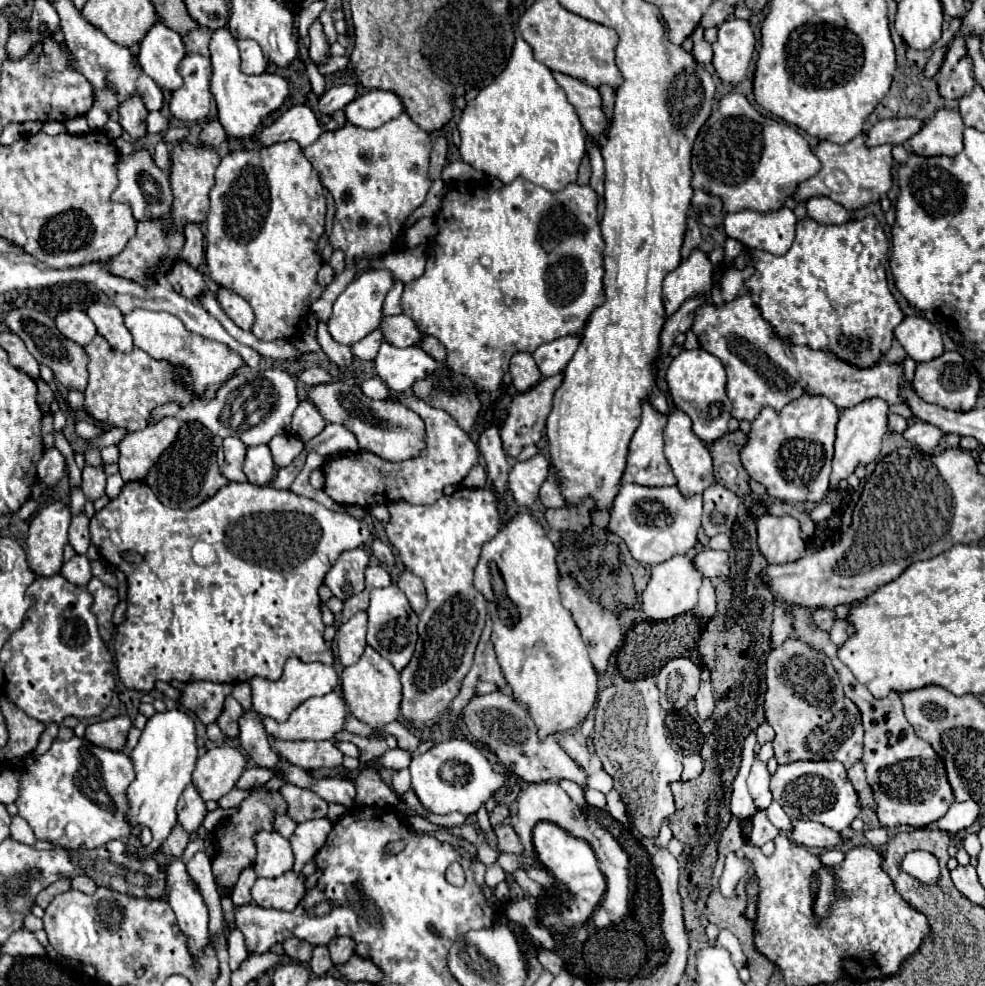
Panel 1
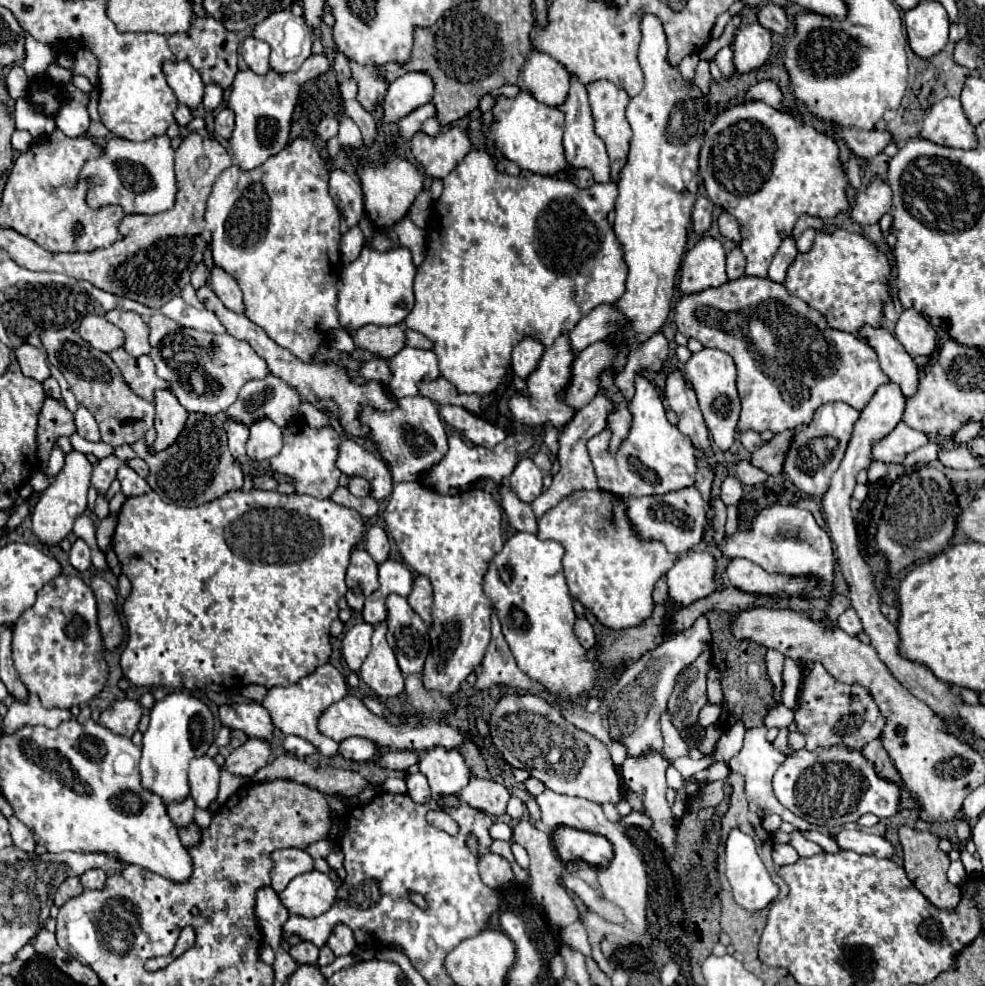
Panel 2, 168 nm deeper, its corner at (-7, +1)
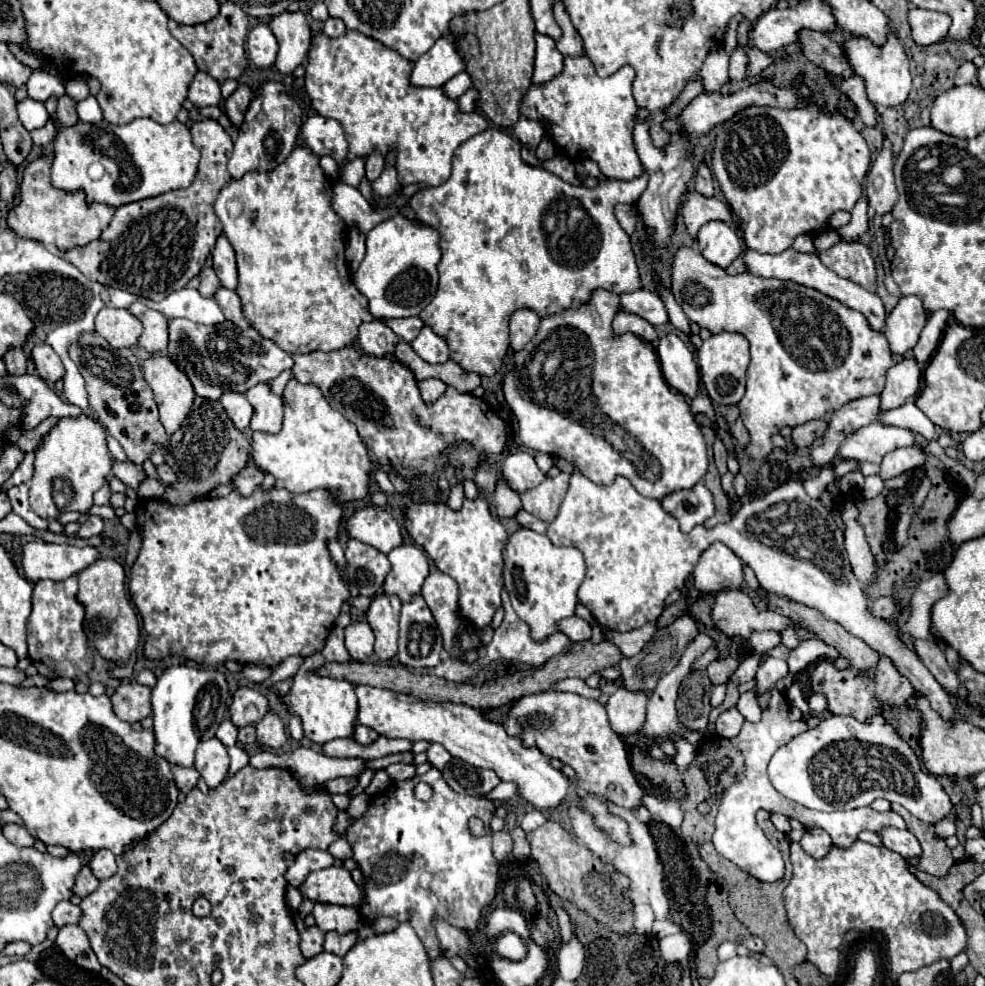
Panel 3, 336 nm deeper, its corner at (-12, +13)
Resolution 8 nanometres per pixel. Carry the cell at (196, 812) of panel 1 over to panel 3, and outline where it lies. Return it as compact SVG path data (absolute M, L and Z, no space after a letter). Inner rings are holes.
M208 739L202 741L196 749L196 771L202 775L202 779L206 781L206 785L210 789L218 787L226 773L228 773L228 765L230 765L230 757L226 747L216 739Z

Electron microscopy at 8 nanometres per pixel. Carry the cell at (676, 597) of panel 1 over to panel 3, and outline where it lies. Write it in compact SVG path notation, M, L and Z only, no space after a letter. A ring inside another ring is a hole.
M712 543L702 551L694 573L694 587L698 591L722 591L722 589L742 589L742 561L724 543Z

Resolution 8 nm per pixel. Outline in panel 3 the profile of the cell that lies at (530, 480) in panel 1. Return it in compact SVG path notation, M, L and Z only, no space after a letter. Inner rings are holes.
M518 451L508 455L502 465L502 471L514 491L534 489L546 479L546 475L540 471L540 467L534 461L534 455L528 451Z

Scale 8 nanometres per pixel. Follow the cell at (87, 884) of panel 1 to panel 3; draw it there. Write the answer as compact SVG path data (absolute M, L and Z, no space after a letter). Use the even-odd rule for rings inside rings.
M98 849L90 861L90 869L96 879L106 879L116 873L116 863L114 863L114 853L108 849Z

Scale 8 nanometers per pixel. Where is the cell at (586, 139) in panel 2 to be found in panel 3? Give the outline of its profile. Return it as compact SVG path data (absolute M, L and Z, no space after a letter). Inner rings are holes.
M560 1L554 3L554 17L556 17L556 23L562 29L562 37L560 37L560 41L556 41L556 49L564 57L580 57L580 55L584 55L582 39L580 39L578 31L572 27L572 23L570 23L566 11L564 11L564 5Z

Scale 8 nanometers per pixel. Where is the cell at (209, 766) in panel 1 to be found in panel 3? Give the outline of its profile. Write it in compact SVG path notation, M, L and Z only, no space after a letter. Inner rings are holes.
M268 711L266 717L256 725L256 737L262 749L280 749L286 743L286 731L276 713Z

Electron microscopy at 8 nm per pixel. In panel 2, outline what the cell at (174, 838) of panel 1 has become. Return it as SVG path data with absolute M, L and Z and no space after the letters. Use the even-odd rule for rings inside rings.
M187 795L183 801L175 801L167 805L167 813L173 819L173 823L177 827L181 825L189 825L193 821L193 813L195 813L195 801L191 795Z

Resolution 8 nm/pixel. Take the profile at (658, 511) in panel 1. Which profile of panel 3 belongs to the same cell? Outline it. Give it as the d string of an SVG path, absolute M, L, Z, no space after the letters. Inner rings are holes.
M700 481L692 489L680 489L676 493L668 493L668 497L660 499L664 511L672 513L678 523L680 531L688 533L692 527L702 525L708 517L714 515L714 501L708 487Z

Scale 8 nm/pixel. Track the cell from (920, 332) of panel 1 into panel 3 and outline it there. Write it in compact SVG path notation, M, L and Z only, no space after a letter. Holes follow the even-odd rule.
M902 297L886 319L886 339L890 343L892 353L906 355L906 351L910 351L918 343L926 321L928 313L922 307L920 297Z

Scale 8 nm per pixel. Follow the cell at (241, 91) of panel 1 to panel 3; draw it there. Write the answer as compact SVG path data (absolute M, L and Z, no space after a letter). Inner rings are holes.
M264 81L256 91L250 107L246 111L244 123L238 129L238 139L234 141L234 153L228 161L232 179L240 179L248 171L266 171L282 163L296 145L296 137L302 125L302 109L288 95L288 89L280 81Z

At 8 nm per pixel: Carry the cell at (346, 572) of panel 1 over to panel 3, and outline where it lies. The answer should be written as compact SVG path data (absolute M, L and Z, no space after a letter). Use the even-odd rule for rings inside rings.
M350 539L346 547L346 561L348 577L358 587L360 595L376 597L392 567L388 557L378 549L372 549L372 545Z

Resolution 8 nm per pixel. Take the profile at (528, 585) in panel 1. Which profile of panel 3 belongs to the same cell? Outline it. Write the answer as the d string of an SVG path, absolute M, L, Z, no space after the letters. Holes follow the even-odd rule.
M518 529L510 535L504 555L504 589L510 595L510 603L516 609L516 615L530 627L534 641L546 641L552 633L558 633L558 623L566 617L572 617L578 605L576 591L584 579L586 567L584 557L576 547L556 547L546 535L540 535L532 529Z

